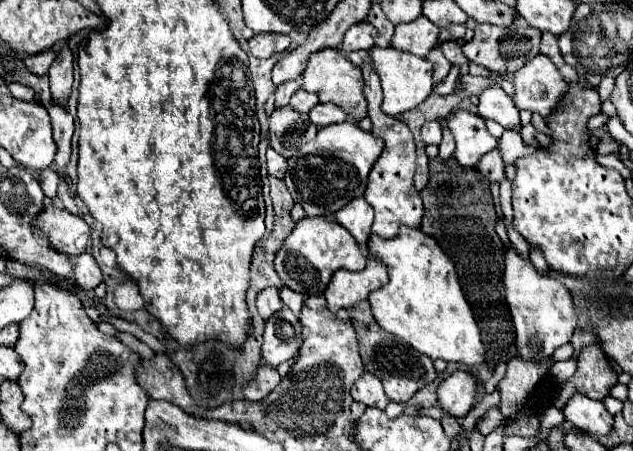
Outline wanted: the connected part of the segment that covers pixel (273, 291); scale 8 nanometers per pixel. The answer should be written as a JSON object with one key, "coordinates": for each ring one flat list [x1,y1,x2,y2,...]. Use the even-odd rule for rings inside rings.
{"coordinates":[[267,287,257,295,257,309,263,319,269,319,273,313,281,309,281,299,279,299,279,289,277,287]]}

